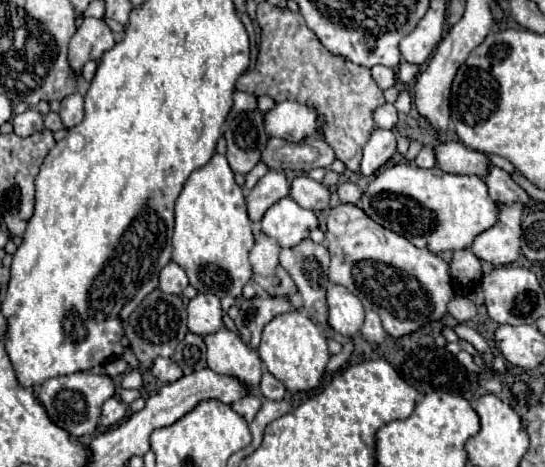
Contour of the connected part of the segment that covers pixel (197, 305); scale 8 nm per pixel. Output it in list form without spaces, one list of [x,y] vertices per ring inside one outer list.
[[[197,293],[189,305],[189,331],[195,335],[211,335],[223,327],[221,299],[209,293]]]

